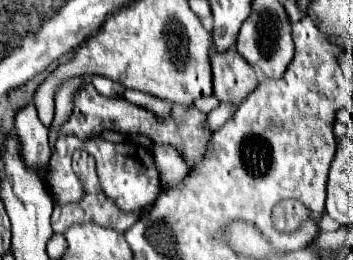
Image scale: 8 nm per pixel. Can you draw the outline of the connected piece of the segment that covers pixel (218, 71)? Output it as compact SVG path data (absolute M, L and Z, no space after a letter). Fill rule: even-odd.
M215 47L209 53L211 71L213 71L213 93L219 101L241 103L255 87L257 73L239 57L235 49L227 49L227 53L215 53Z

